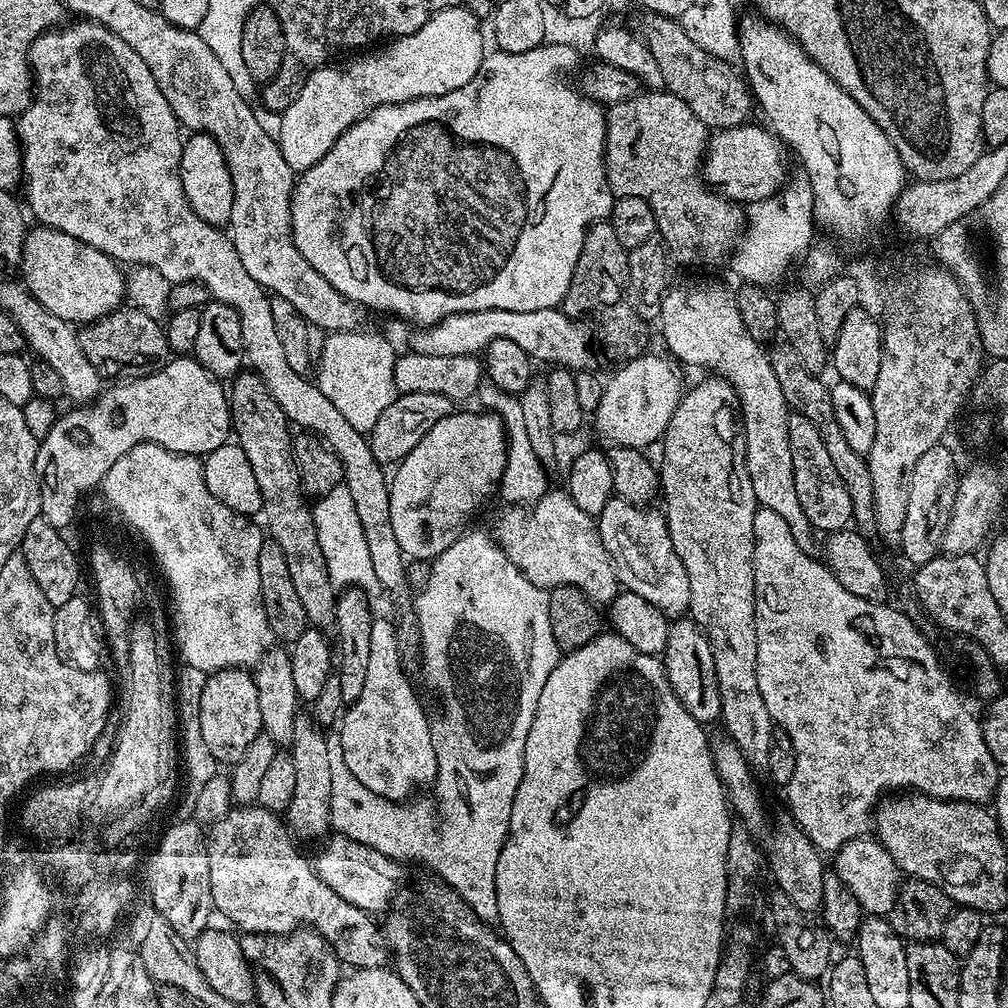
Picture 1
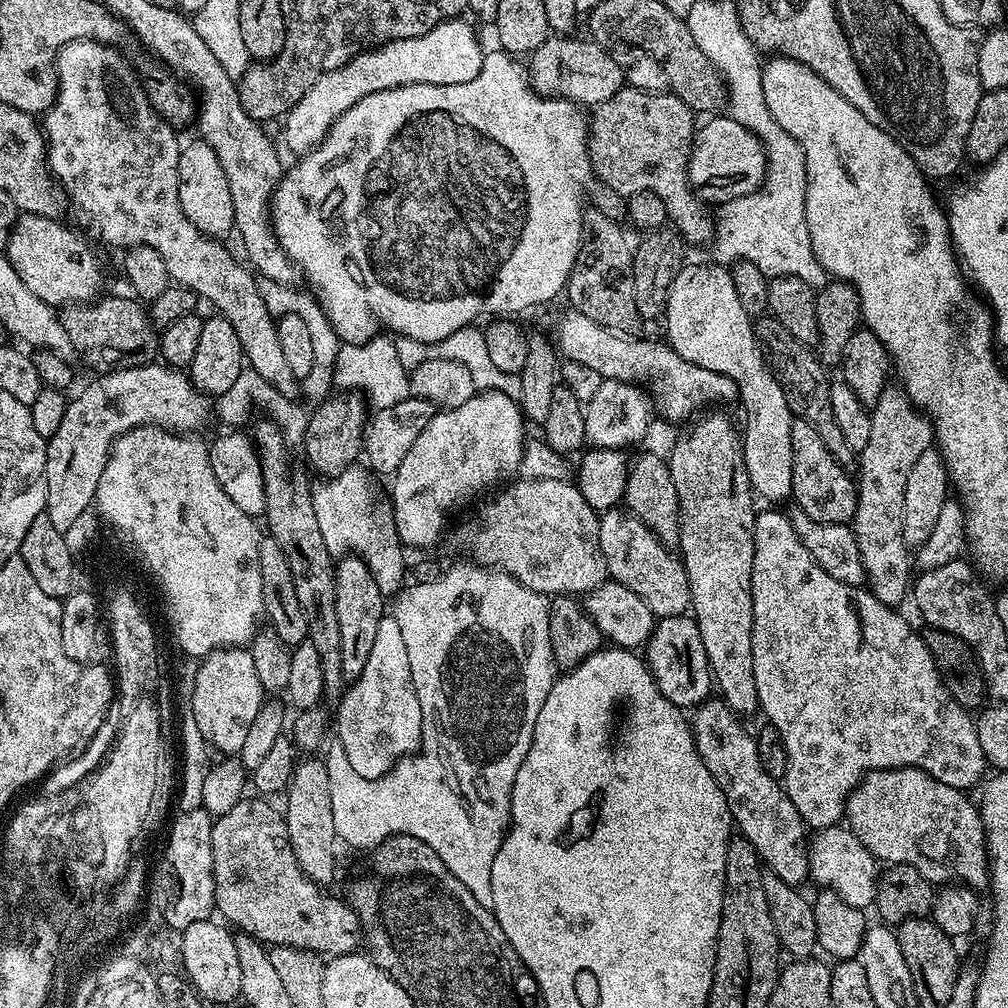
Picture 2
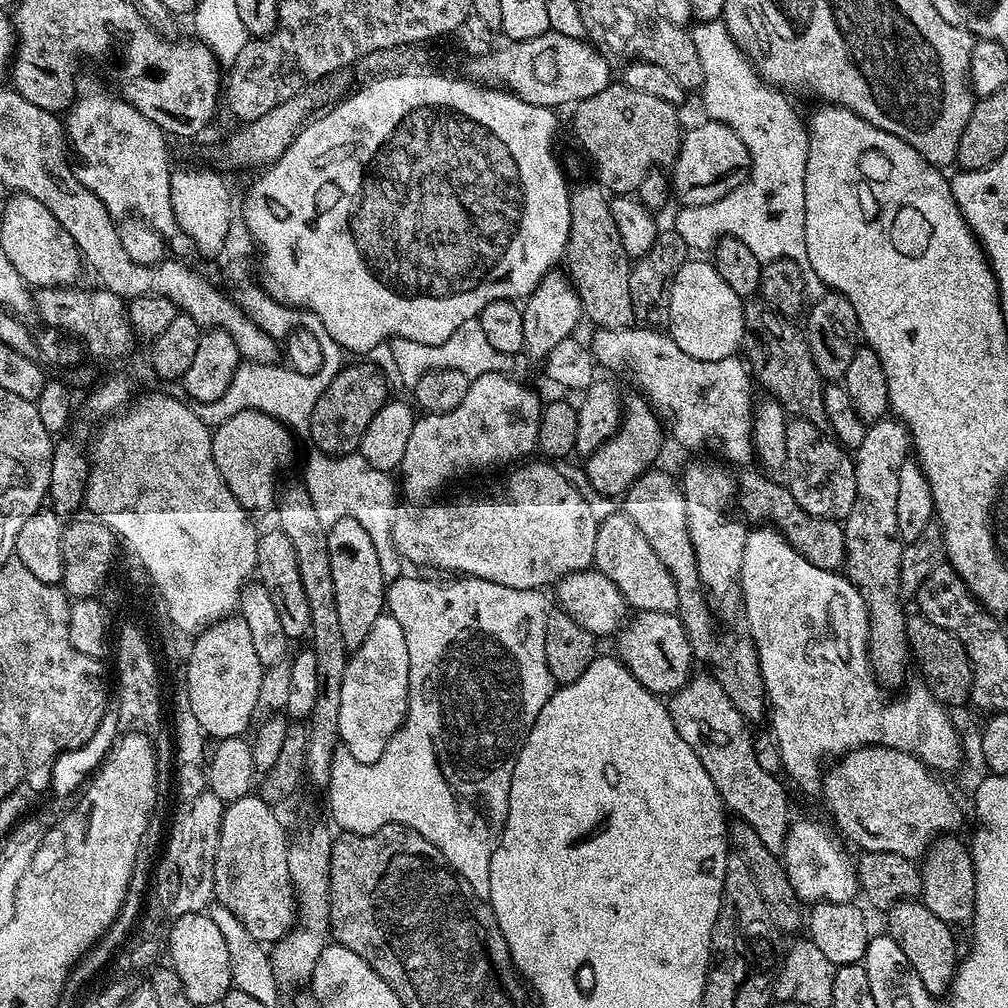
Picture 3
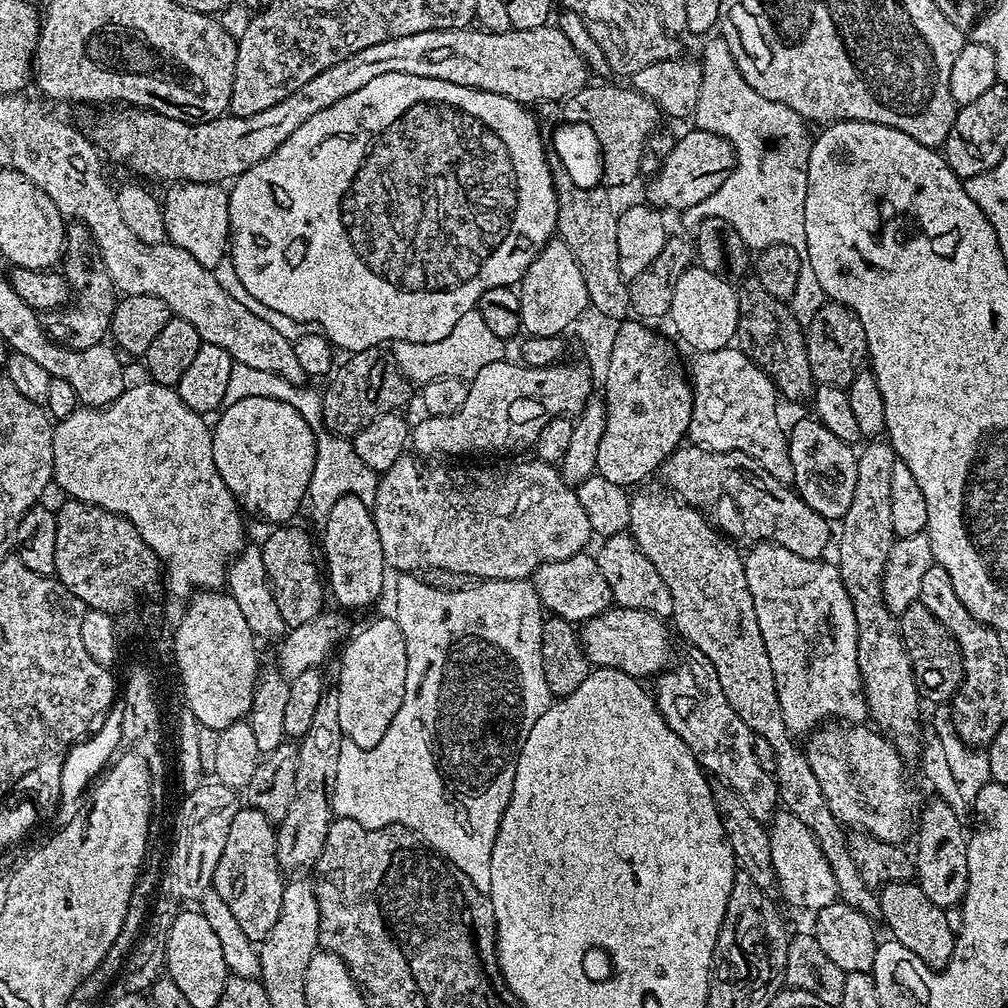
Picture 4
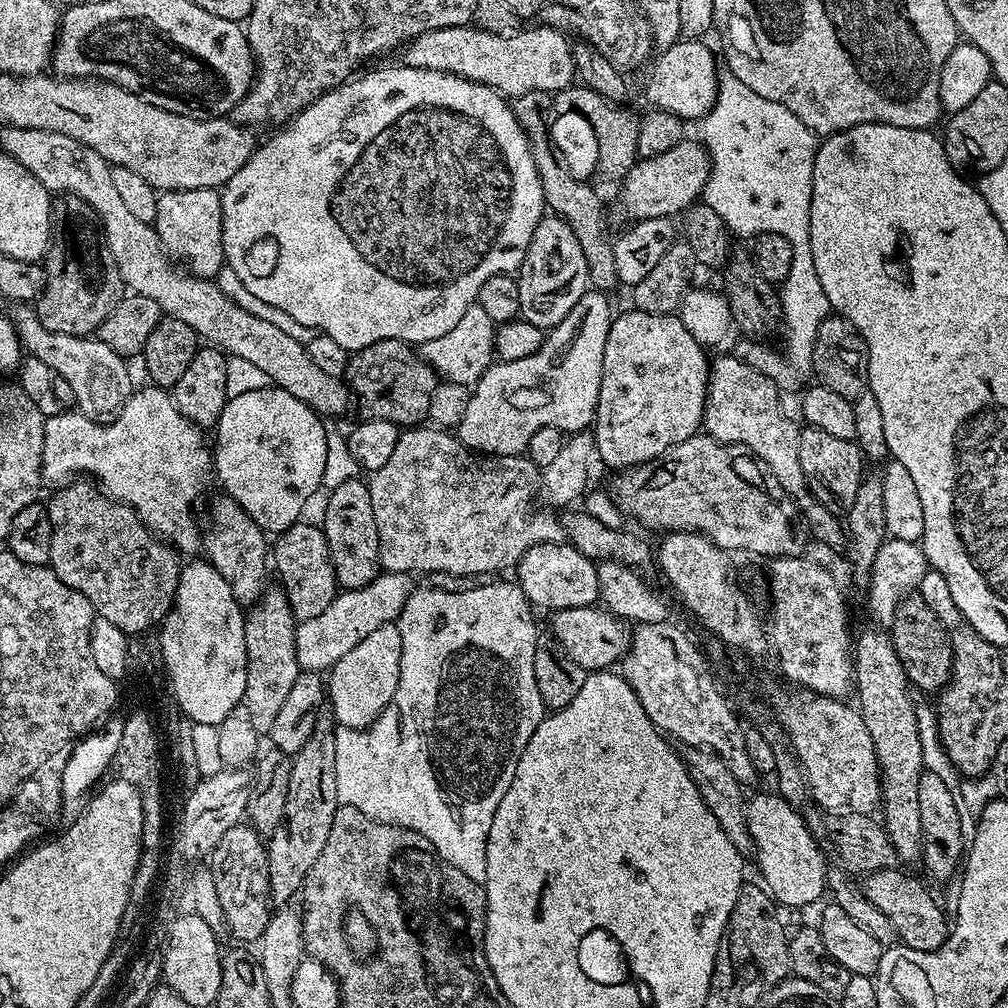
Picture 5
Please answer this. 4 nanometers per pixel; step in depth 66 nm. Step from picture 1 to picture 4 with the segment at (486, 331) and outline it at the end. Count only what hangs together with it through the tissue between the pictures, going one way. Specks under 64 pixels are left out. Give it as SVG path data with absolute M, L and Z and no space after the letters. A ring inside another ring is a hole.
M729 346L722 350L703 353L701 364L690 368L692 391L692 417L687 439L695 447L708 448L711 452L744 452L754 462L762 465L778 482L792 484L794 466L788 453L788 437L785 425L780 425L780 412L776 409L778 393L776 383L765 374L739 346Z

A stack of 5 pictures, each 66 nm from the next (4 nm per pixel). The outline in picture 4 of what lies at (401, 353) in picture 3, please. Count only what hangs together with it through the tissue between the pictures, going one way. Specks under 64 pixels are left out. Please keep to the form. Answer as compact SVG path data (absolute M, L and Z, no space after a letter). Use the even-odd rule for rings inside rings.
M478 308L462 314L457 325L446 337L430 345L410 342L406 339L395 340L390 346L390 355L400 368L400 372L414 384L425 384L438 377L452 377L472 381L485 366L505 359L505 341L498 339Z

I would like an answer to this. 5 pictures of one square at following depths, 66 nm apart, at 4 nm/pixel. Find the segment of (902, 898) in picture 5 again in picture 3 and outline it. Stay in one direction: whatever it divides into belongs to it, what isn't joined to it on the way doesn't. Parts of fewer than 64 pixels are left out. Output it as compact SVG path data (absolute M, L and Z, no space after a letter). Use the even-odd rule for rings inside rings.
M919 899L898 900L887 909L887 935L906 954L910 966L922 978L922 986L934 997L943 997L949 991L952 977L956 975L958 967L958 952L956 956L956 940L952 937L953 929L938 914L933 914Z

